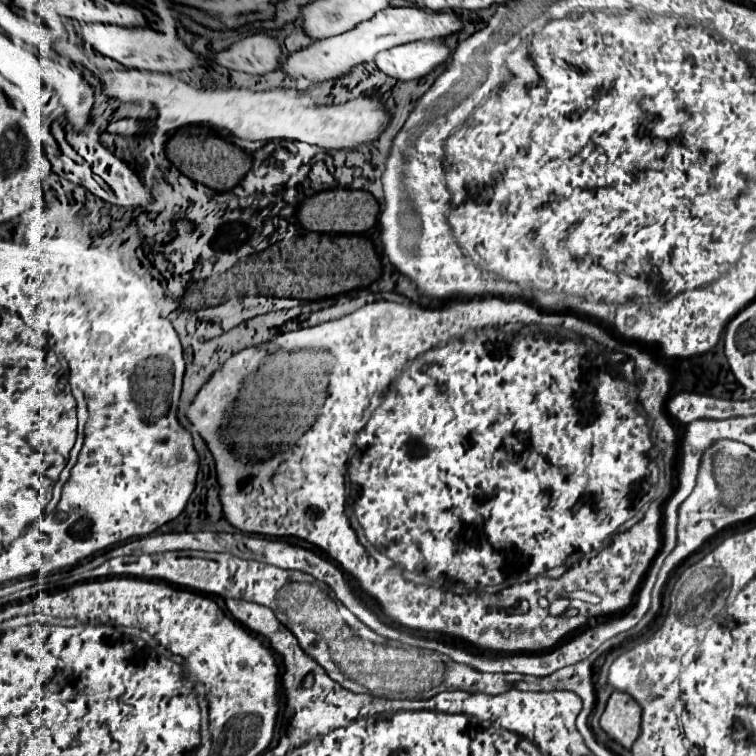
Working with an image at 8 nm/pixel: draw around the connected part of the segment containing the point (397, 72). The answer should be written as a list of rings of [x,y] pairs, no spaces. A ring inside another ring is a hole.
[[[428,40],[428,42],[408,42],[394,46],[376,56],[376,66],[390,78],[414,80],[426,76],[432,68],[448,58],[448,46]]]

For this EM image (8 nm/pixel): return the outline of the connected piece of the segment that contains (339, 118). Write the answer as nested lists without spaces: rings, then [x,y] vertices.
[[[106,72],[100,76],[104,92],[122,102],[148,102],[158,108],[158,130],[170,132],[182,124],[208,122],[226,128],[238,138],[246,140],[274,140],[290,138],[316,144],[320,148],[354,148],[358,144],[372,144],[384,130],[388,120],[382,102],[376,98],[356,98],[346,104],[304,106],[298,98],[286,98],[286,90],[252,92],[244,88],[228,90],[198,90],[170,74],[158,72]]]

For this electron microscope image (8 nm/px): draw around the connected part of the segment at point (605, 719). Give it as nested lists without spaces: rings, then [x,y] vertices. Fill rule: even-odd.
[[[612,692],[600,718],[602,730],[622,748],[630,750],[640,734],[640,706],[624,692]]]

